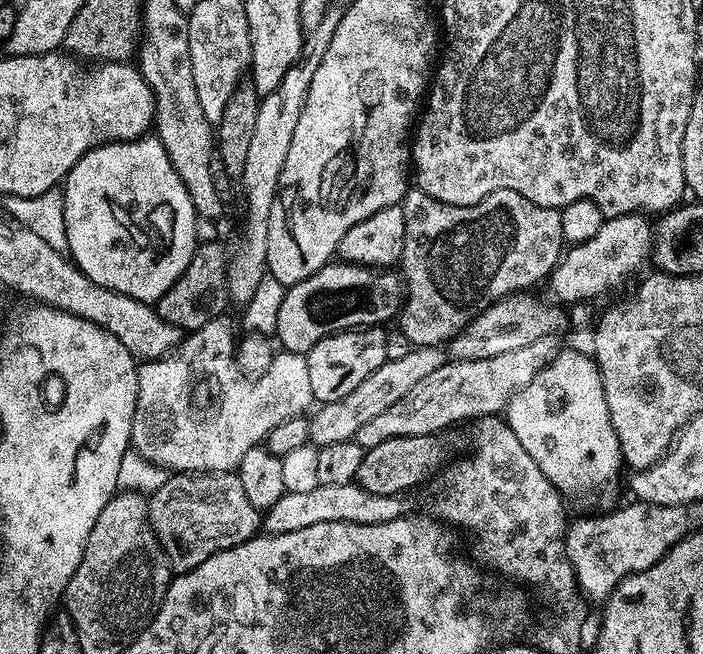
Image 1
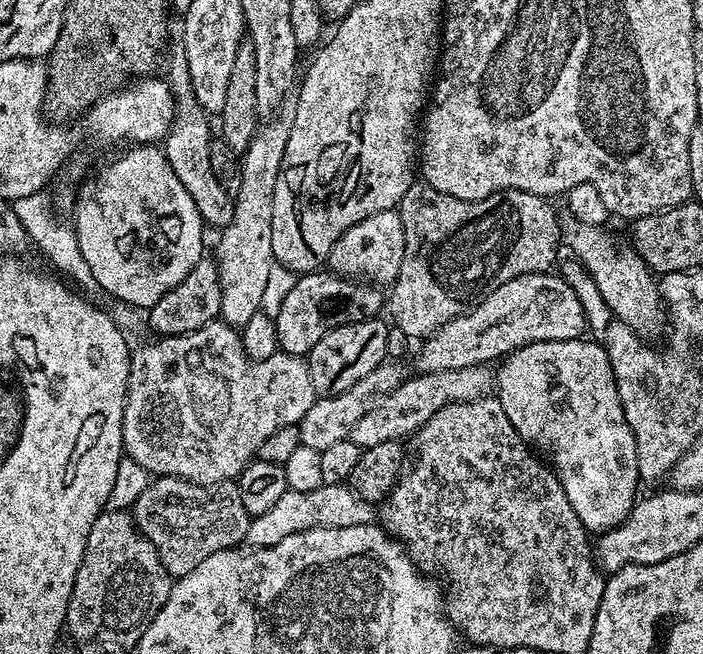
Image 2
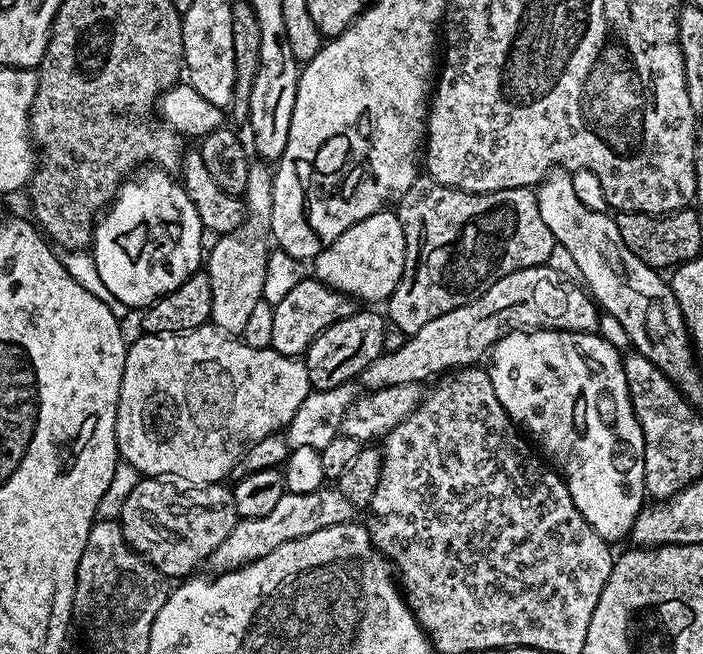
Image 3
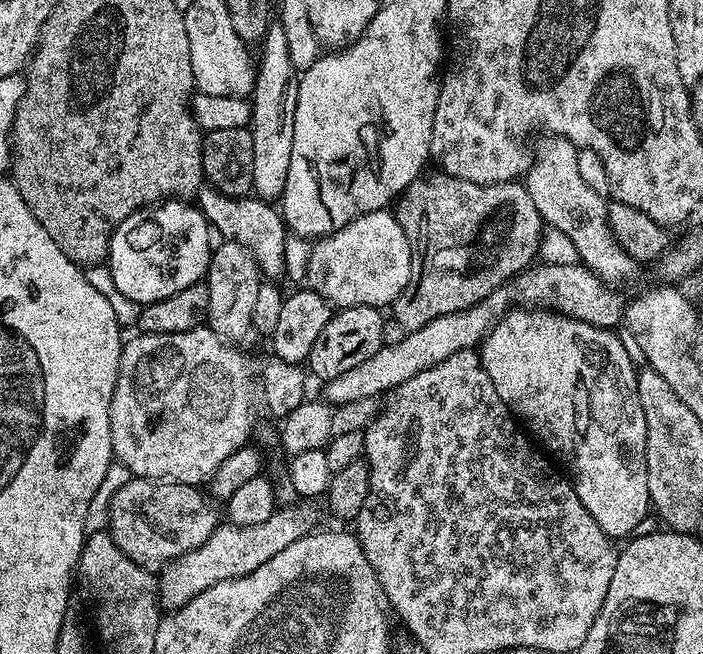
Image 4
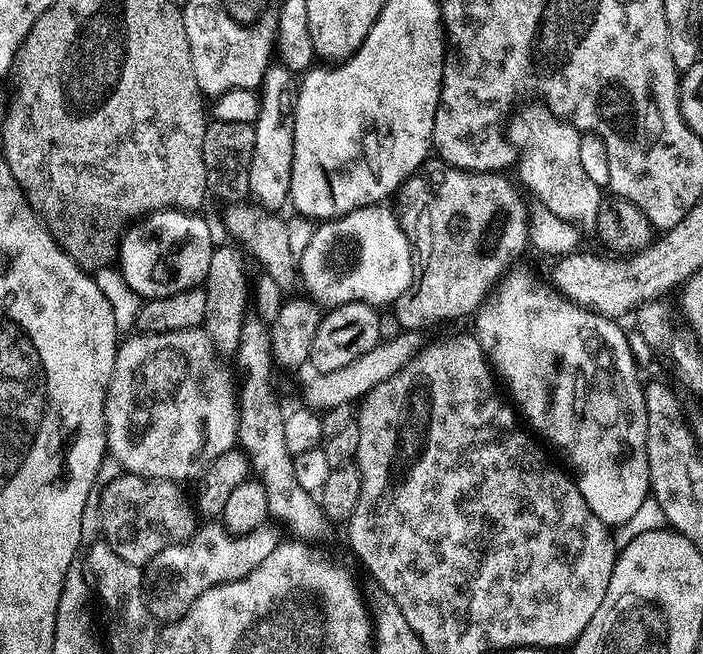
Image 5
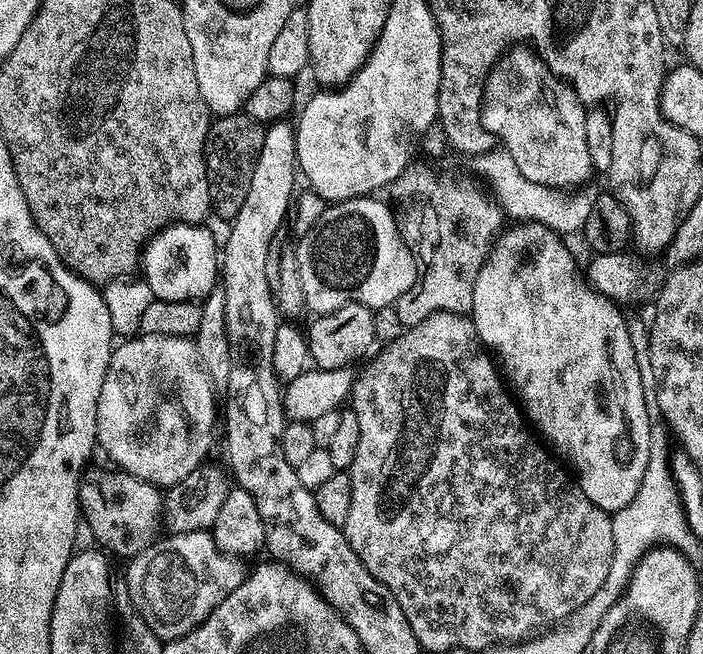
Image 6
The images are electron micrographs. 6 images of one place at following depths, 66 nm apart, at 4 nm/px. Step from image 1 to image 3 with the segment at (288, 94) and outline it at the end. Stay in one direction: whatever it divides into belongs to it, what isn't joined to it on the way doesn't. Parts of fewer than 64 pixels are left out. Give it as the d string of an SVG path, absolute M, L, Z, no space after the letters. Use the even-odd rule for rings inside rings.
M252 162L246 179L242 199L245 218L240 227L225 232L216 245L206 252L206 271L210 288L214 290L214 306L211 323L232 336L240 336L246 330L246 322L254 306L264 299L263 282L266 280L267 262L270 255L270 229L272 226L272 177L273 169L264 162Z

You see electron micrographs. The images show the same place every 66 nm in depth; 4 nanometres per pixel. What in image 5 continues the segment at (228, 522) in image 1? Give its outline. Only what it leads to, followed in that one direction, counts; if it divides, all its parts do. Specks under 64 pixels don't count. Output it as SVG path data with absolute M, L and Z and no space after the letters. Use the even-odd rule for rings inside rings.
M121 474L103 485L104 493L99 493L101 530L99 535L103 543L123 558L125 562L137 566L143 566L154 558L166 546L181 544L183 540L189 540L198 527L198 516L195 511L184 502L184 496L180 493L181 485L170 480L147 480L144 476Z

